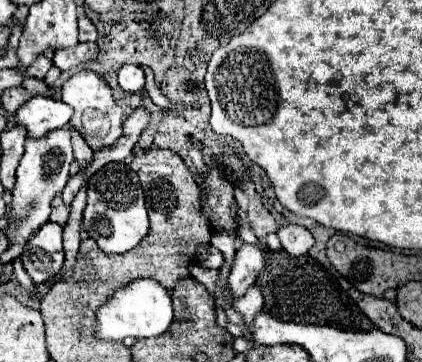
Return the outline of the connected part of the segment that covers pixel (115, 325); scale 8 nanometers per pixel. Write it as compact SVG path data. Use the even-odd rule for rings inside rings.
M136 278L120 286L112 298L98 308L98 340L124 340L124 338L152 338L166 332L172 324L170 292L154 278Z

